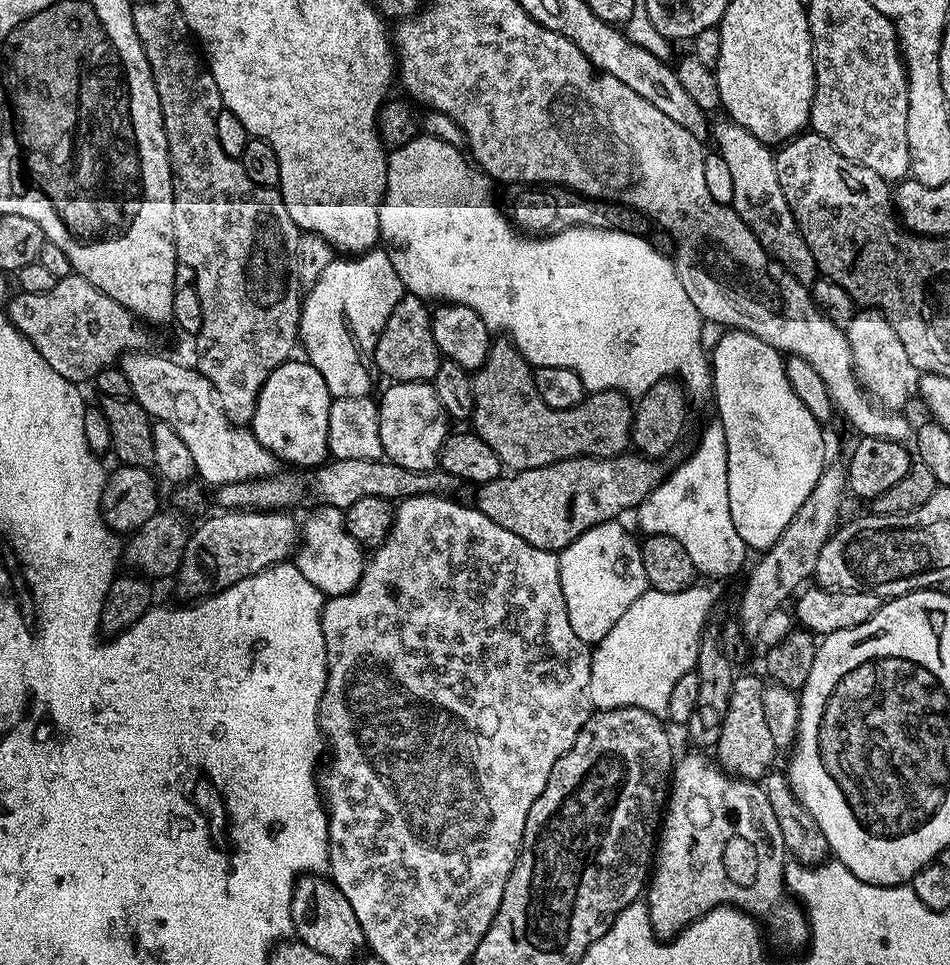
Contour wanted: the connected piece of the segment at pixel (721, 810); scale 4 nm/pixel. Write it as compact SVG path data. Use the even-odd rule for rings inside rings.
M691 751L679 757L672 769L654 867L646 885L654 934L658 938L677 936L710 910L731 906L759 921L782 947L803 949L810 940L810 920L785 885L782 830L778 830L763 787L728 775L711 755Z

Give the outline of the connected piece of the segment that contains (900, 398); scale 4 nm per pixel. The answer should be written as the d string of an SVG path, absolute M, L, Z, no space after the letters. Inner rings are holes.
M865 307L859 309L846 325L848 341L851 344L856 375L872 398L889 410L903 409L910 392L919 385L919 369L910 362L909 354L880 309Z

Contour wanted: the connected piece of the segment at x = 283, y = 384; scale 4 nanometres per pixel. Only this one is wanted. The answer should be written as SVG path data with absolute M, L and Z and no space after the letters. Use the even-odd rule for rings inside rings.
M290 358L278 366L266 378L260 388L256 409L252 415L251 432L257 442L273 453L277 461L295 466L300 470L311 470L327 461L328 426L330 424L330 406L334 397L326 386L326 378L318 374L307 359Z

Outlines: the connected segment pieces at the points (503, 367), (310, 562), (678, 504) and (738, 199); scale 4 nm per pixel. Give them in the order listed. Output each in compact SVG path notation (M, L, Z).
M500 338L493 343L484 365L470 376L471 427L498 454L505 469L521 472L575 456L618 456L629 451L634 411L629 397L619 390L594 392L566 410L554 410L538 398L533 371L511 340Z
M320 506L315 510L317 512L305 524L304 521L302 524L302 539L294 552L296 569L302 574L302 578L306 578L306 582L310 582L310 586L317 588L324 597L344 596L347 592L353 592L362 578L366 563L365 549L361 548L357 540L350 534L344 521L345 509Z
M718 422L705 426L692 456L665 475L660 485L635 509L634 515L641 533L669 536L682 542L701 577L732 576L743 566L746 545L738 538L738 530L734 530L734 518L730 518L726 434Z
M723 118L712 126L712 138L716 140L717 151L723 154L726 164L733 175L734 198L731 207L742 218L742 222L756 235L758 242L773 261L779 262L801 282L812 282L817 279L818 269L814 262L814 254L810 254L810 246L806 246L800 227L796 224L796 214L788 204L784 188L778 181L776 158L773 149L761 142L758 137L749 132L746 127L730 118Z

